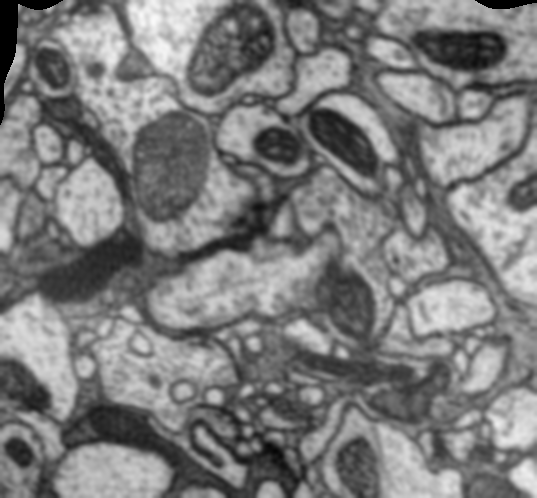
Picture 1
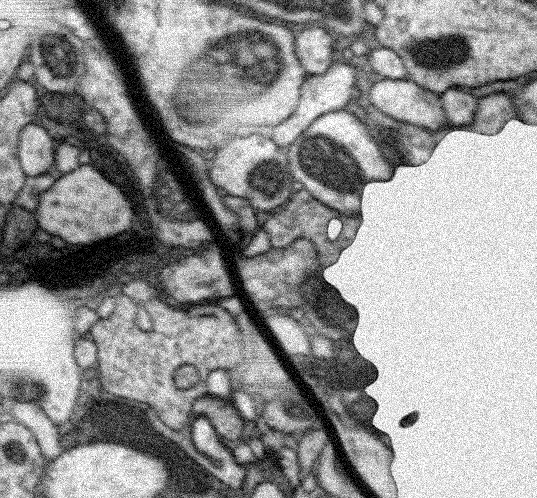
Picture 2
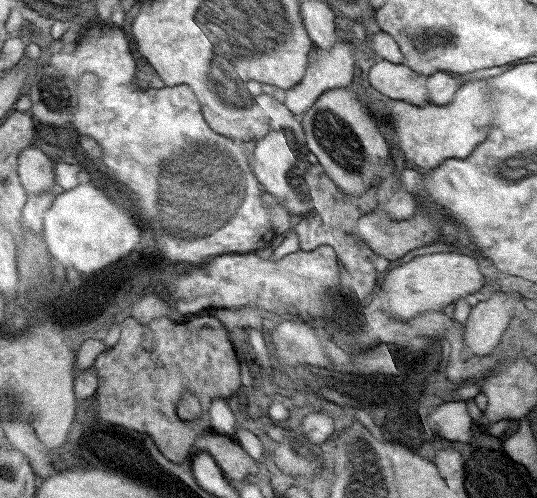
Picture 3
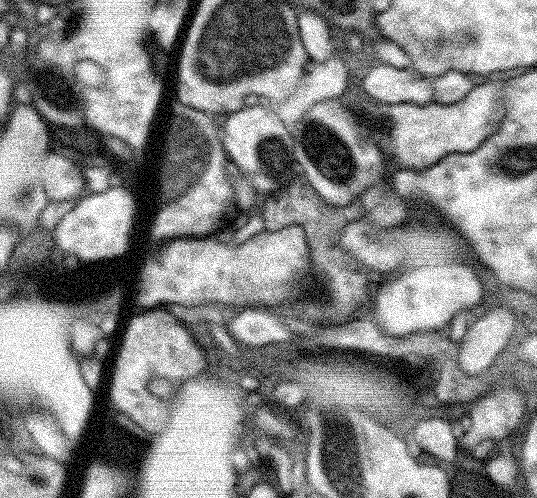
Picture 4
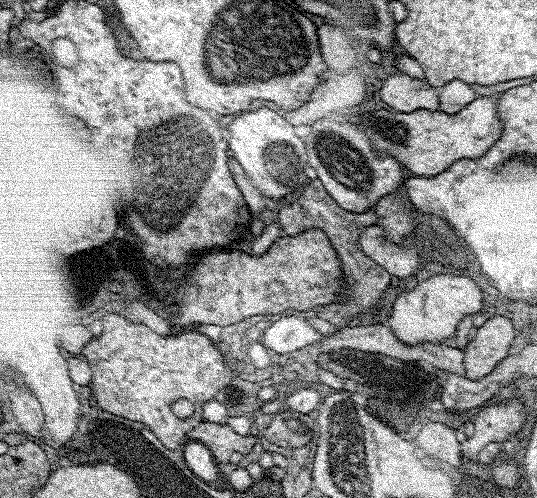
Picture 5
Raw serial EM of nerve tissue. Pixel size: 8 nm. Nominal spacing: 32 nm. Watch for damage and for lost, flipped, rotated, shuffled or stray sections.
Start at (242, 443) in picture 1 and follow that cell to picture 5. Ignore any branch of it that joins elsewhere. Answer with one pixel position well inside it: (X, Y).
(239, 478)

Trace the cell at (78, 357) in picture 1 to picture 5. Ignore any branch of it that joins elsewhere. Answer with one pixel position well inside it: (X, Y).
(80, 372)

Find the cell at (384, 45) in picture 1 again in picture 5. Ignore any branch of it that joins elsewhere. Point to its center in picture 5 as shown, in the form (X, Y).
(406, 64)

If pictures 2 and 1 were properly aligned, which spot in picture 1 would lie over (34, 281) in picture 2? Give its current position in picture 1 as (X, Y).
(39, 297)

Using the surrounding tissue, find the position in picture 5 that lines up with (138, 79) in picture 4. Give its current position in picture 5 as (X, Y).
(103, 58)

